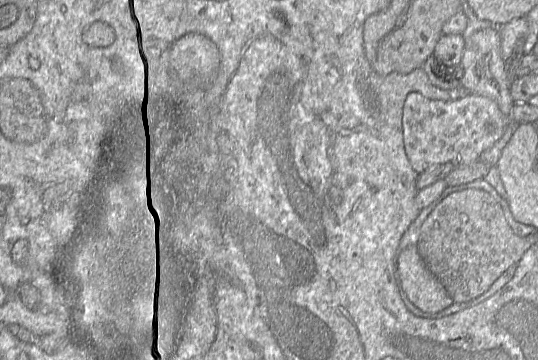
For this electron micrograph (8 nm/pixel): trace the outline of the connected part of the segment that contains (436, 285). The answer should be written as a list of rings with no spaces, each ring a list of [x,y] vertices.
[[[417,245],[408,246],[400,253],[398,273],[407,297],[421,311],[438,313],[454,303],[443,284],[427,267]]]

